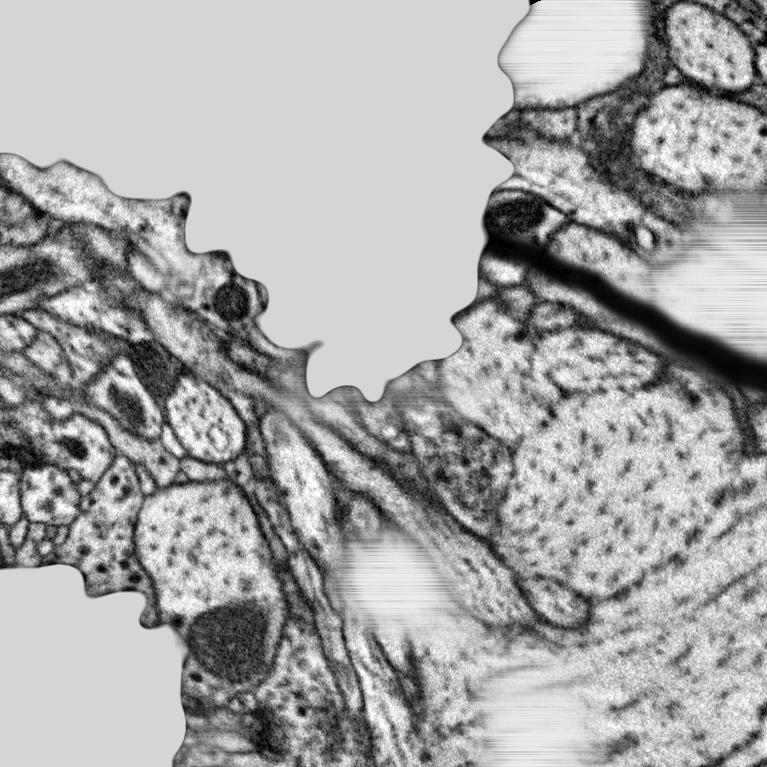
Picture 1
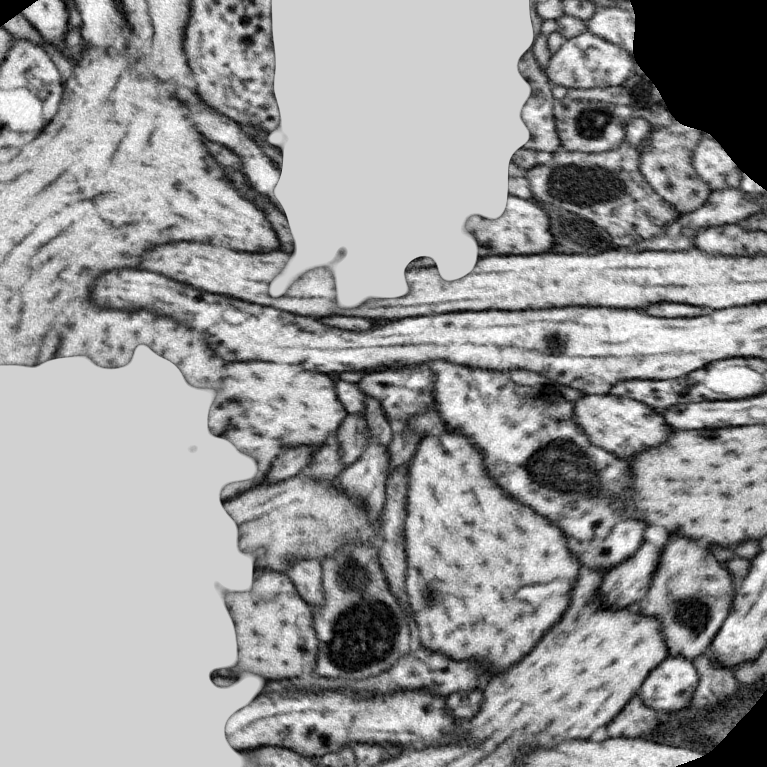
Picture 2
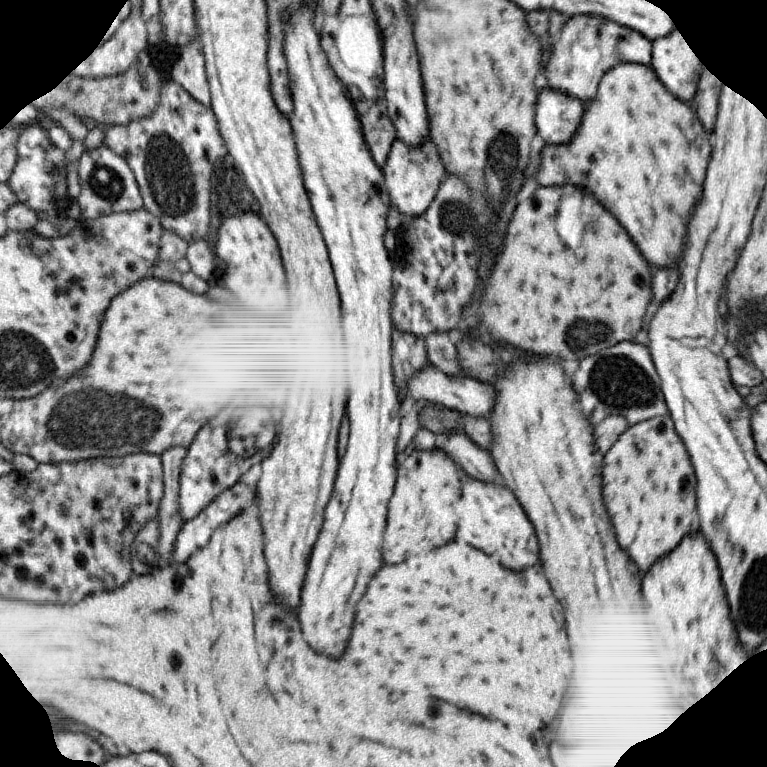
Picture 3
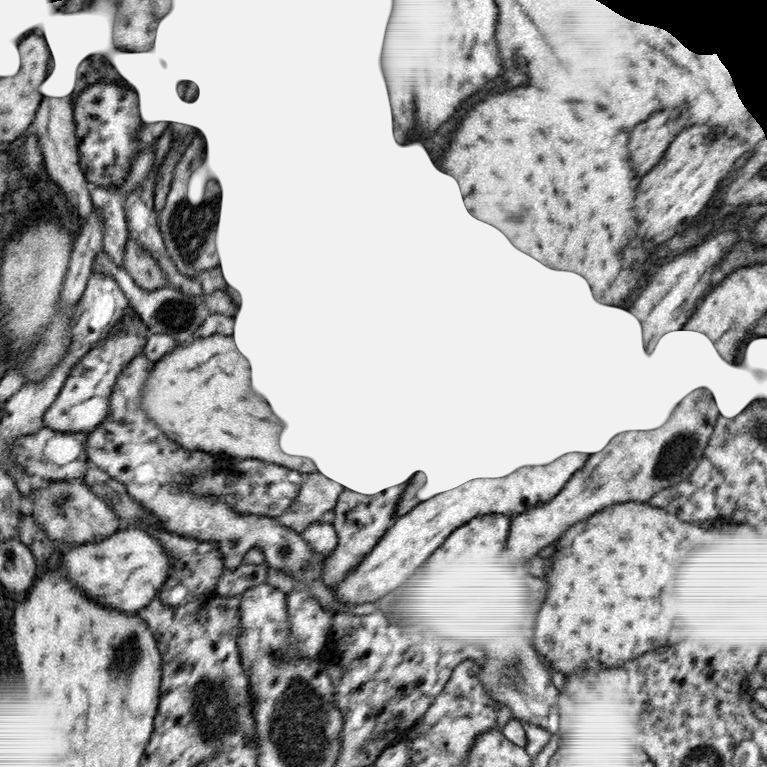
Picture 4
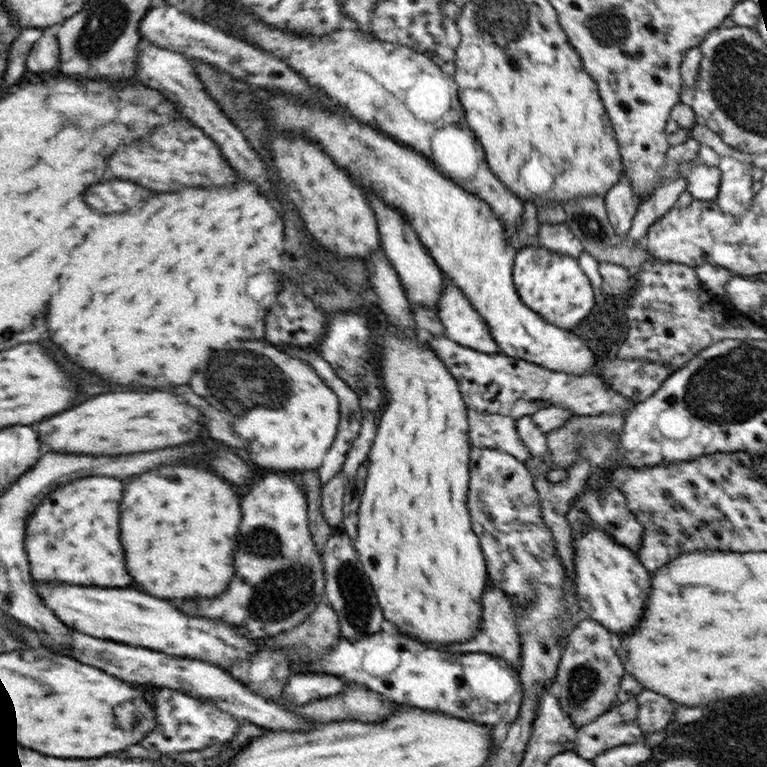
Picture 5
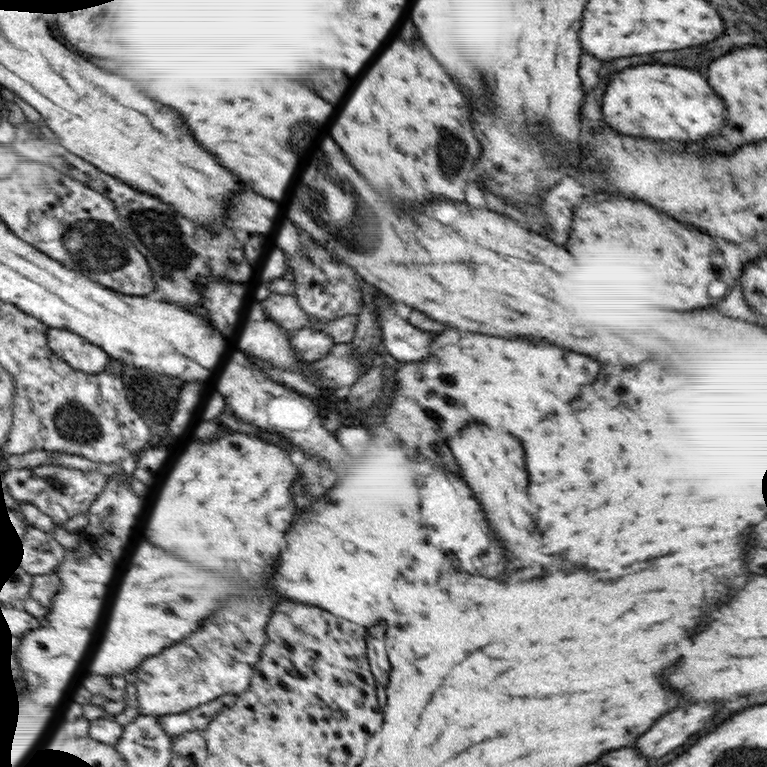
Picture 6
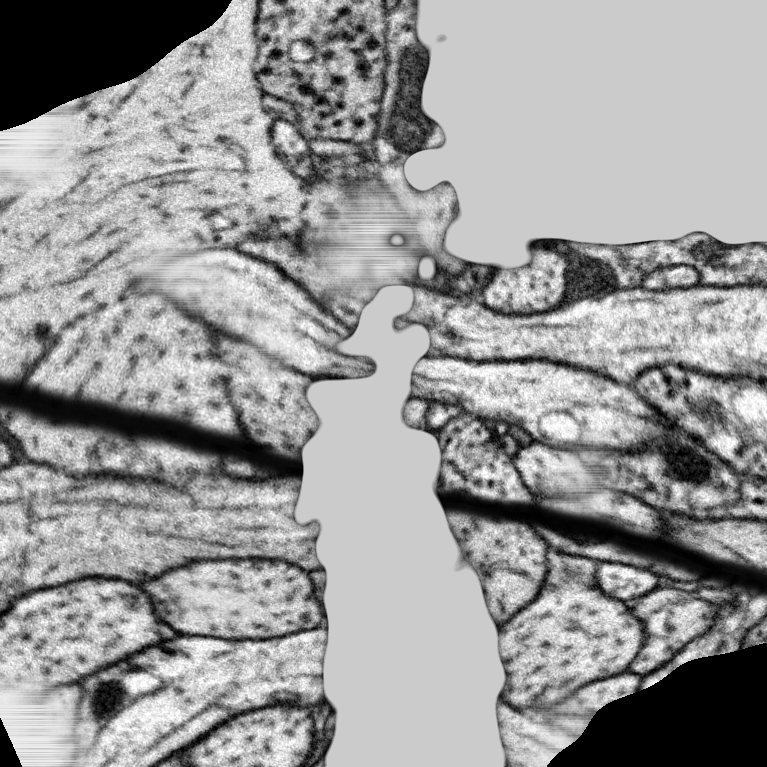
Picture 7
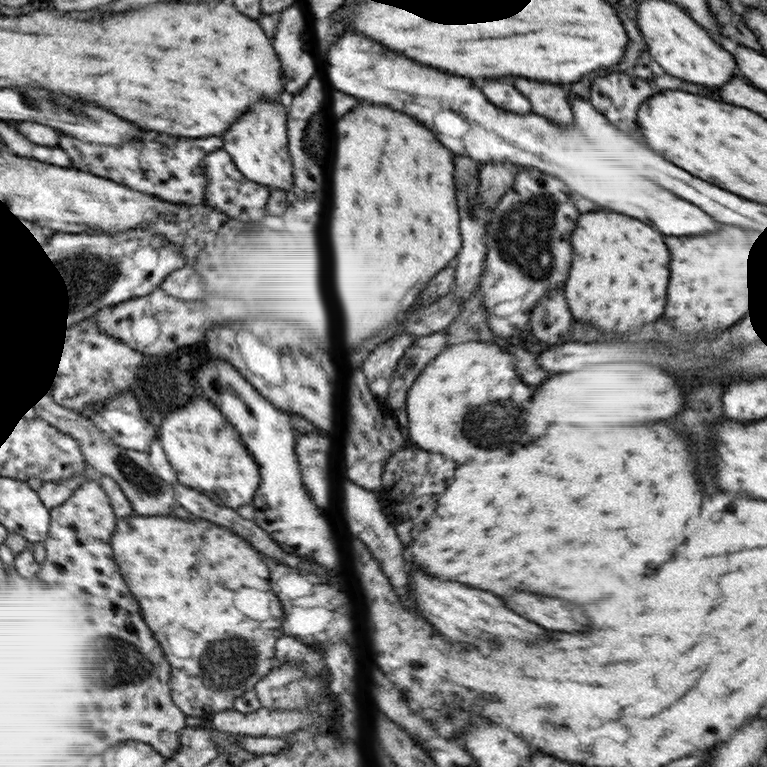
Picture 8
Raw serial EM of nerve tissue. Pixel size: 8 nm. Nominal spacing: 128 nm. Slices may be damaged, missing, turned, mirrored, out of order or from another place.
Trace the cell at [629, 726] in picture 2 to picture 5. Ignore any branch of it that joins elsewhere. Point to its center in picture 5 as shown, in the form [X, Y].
[553, 732]

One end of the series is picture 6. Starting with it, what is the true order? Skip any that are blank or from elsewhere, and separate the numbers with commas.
6, 7, 3, 2, 1, 8, 5, 4

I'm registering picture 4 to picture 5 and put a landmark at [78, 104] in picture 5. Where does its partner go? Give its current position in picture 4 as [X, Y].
[749, 143]

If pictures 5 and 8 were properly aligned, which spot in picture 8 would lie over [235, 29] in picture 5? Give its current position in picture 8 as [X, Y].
[396, 737]

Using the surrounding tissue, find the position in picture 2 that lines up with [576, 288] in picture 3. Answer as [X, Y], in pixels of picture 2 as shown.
[475, 603]

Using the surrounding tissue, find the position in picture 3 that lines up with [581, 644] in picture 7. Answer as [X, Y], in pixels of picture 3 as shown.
[632, 118]

